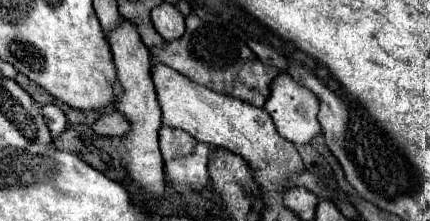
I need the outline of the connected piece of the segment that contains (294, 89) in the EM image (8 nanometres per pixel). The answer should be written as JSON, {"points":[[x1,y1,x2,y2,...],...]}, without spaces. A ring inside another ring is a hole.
{"points":[[280,72,272,80,272,84,270,84,270,98,266,100,264,108,266,108,266,112,270,116,274,116,272,120,274,120,274,126,278,130,278,134,282,138,294,142,294,144,306,144,306,142,310,142,320,132,320,124,316,120,318,98,308,88,304,88,298,82,294,82,286,72]]}

